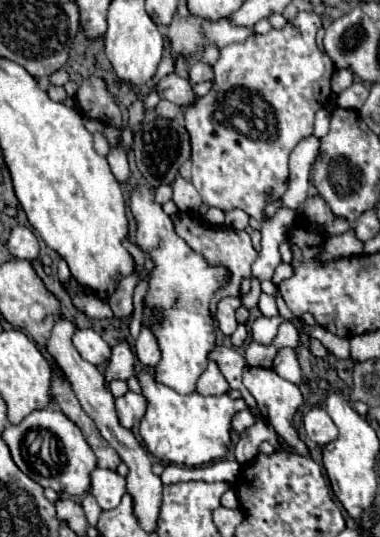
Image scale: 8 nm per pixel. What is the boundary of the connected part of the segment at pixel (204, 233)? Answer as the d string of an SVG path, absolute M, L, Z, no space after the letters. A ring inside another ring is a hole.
M176 212L170 216L174 222L174 228L178 232L180 238L184 238L192 250L196 250L198 254L202 254L208 260L208 252L214 252L214 264L224 264L228 270L232 270L232 280L226 288L218 290L210 302L210 314L216 316L216 304L228 296L239 297L241 282L244 278L251 278L252 262L256 260L258 252L254 250L251 237L244 230L234 230L234 228L208 228L208 224L202 222L202 216L198 212Z

